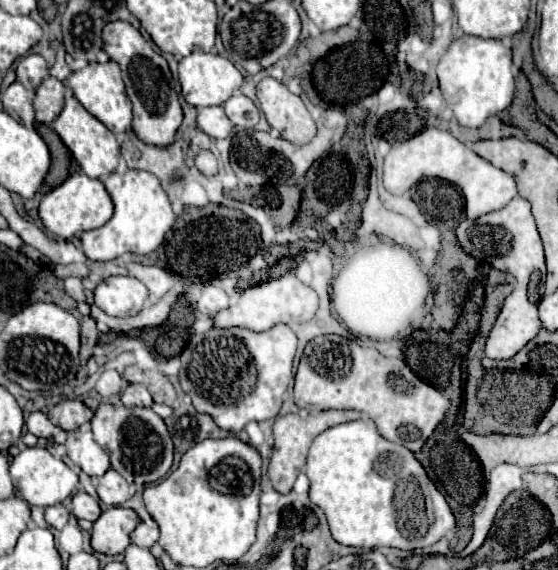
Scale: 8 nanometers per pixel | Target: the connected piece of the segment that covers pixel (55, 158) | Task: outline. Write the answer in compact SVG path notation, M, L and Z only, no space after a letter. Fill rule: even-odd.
M37 123L35 129L39 131L39 135L43 137L43 141L47 143L49 147L49 153L51 153L51 169L45 177L45 185L49 189L57 187L59 183L63 183L67 177L69 177L69 165L71 165L71 157L69 157L69 151L67 147L63 145L63 141L59 139L59 135L49 127L49 125L43 125L43 123Z

